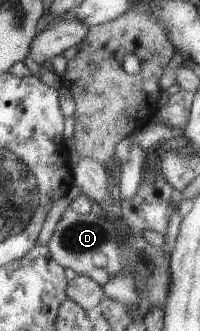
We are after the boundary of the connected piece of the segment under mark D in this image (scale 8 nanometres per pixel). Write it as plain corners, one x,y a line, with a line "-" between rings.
68,205
48,247
64,269
72,269
78,275
94,278
103,286
116,279
122,271
132,271
140,300
147,300
150,305
164,310
172,287
171,258
161,248
150,245
142,233
130,226
118,229
118,223
120,219
110,219
98,210
90,214
78,214

